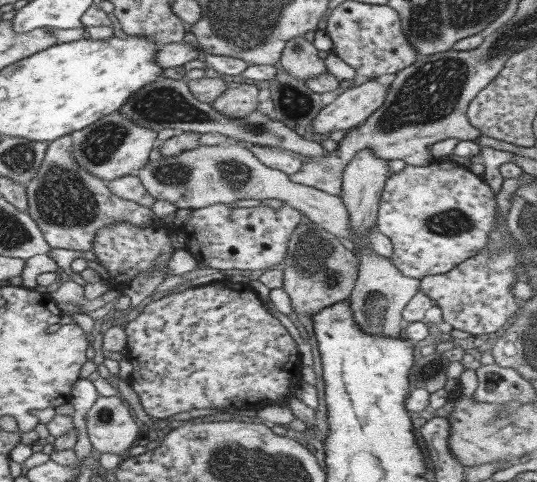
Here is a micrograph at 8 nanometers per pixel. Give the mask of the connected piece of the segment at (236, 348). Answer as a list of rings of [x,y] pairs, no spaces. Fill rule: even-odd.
[[[223,279],[182,293],[169,293],[158,301],[149,302],[142,312],[132,315],[124,330],[128,349],[126,359],[133,365],[129,383],[139,395],[145,413],[156,422],[165,422],[167,417],[191,409],[227,408],[237,400],[245,401],[254,408],[281,403],[307,425],[305,438],[310,439],[314,435],[312,426],[316,410],[297,397],[303,366],[297,343],[248,285]]]

